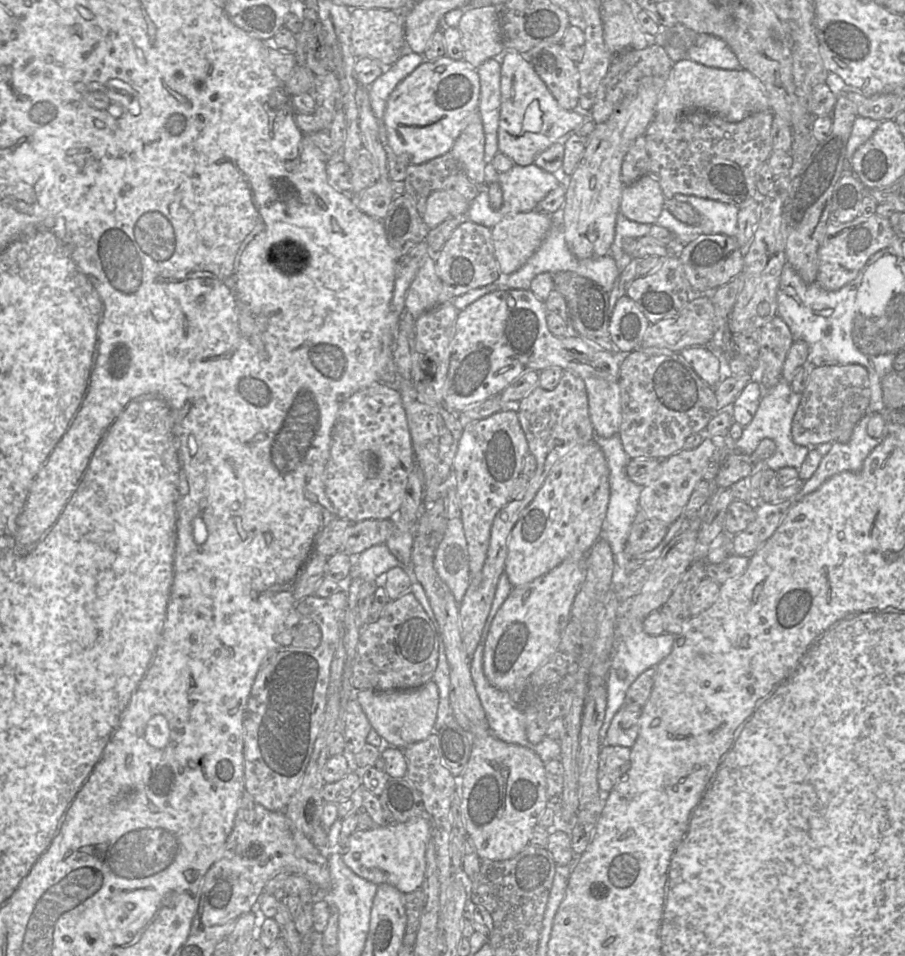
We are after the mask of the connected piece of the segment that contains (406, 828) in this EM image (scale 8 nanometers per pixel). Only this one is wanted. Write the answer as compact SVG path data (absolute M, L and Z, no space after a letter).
M426 816L406 822L390 822L367 830L355 830L342 844L339 853L343 862L358 876L377 885L387 883L402 893L421 888L426 870L426 850L431 827Z

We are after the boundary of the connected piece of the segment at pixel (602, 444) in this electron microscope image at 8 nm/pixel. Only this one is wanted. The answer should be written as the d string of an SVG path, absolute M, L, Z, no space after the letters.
M618 435L612 437L594 437L594 441L601 448L609 470L609 486L610 497L607 507L605 519L602 524L601 538L606 540L610 545L613 558L615 561L615 574L613 577L613 587L620 584L620 580L627 577L632 571L640 566L648 566L656 560L661 554L664 547L688 524L690 521L683 517L678 518L674 523L668 526L667 532L659 545L653 550L643 553L637 557L627 557L625 553L625 546L630 534L633 520L639 510L639 497L642 491L642 486L632 482L627 474L626 467L631 460L623 449L623 445Z

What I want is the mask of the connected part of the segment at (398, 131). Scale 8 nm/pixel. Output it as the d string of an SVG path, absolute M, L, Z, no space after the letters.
M446 55L436 60L425 60L398 84L388 98L384 115L387 149L409 164L422 164L450 152L467 122L477 111L479 98L479 75L464 60L453 60Z

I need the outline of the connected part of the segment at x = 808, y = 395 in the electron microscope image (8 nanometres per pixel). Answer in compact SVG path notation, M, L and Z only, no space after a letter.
M857 364L809 367L808 383L792 421L792 439L810 450L819 444L835 442L842 433L853 430L868 412L869 403L869 377L864 367Z

